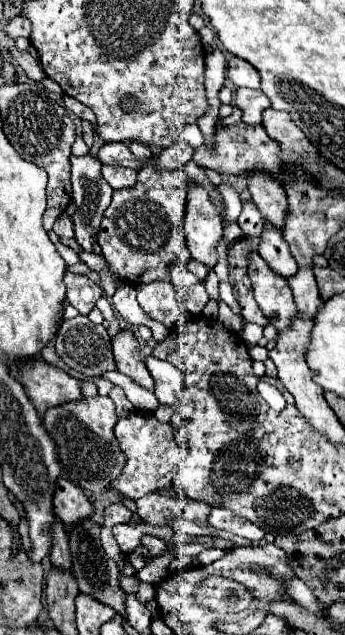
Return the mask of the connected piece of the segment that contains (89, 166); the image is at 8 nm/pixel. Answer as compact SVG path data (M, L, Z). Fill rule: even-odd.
M85 154L85 156L71 156L71 186L73 186L73 200L77 204L77 212L73 216L73 224L75 224L75 240L83 246L83 250L91 252L93 250L93 244L97 240L97 228L101 224L101 218L103 218L103 212L105 208L109 206L111 202L111 194L113 194L113 188L103 180L101 176L101 162L91 156L91 154Z

